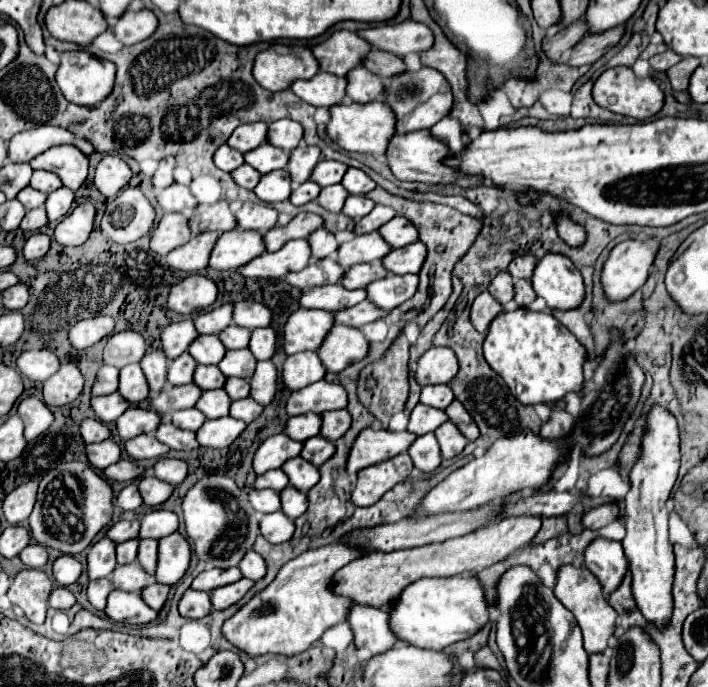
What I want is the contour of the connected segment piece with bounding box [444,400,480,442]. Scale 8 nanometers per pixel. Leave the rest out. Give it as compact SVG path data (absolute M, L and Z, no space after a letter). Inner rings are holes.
M454 400L446 410L444 410L446 414L448 414L448 418L462 430L462 434L472 442L472 440L476 440L478 436L480 436L480 432L478 432L478 426L476 426L476 422L472 420L472 416L464 410L464 406L460 404L460 400Z

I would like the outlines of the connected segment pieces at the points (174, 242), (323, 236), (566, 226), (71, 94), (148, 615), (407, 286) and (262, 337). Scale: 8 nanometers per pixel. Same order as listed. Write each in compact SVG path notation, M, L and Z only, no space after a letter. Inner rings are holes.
M164 214L162 220L152 228L150 250L166 256L172 248L178 248L190 240L188 218L182 214Z
M318 228L316 232L312 232L312 236L308 236L308 242L312 248L312 256L316 260L322 260L338 250L338 242L336 242L334 234L328 232L326 228Z
M564 212L554 214L554 218L556 218L558 234L560 234L560 238L562 238L568 246L580 248L580 246L586 242L586 230L584 230L584 226L576 224L574 220L570 220L570 216L564 214Z
M78 50L62 54L56 82L68 102L94 106L112 92L114 76L116 66L112 62Z
M124 590L110 592L108 606L104 612L114 622L124 622L124 624L134 624L134 626L150 624L152 620L158 618L158 612L152 610L138 592L124 592Z
M390 274L382 280L372 282L366 288L366 292L368 292L368 300L374 302L378 308L394 310L396 306L400 306L402 302L406 302L416 294L416 286L418 286L416 274L406 274L406 276Z
M256 328L250 338L250 350L256 360L270 360L276 352L276 332L272 328Z

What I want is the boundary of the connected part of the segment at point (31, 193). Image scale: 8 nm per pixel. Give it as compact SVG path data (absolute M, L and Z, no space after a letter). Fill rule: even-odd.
M24 188L20 194L18 194L18 200L22 202L22 206L26 208L26 210L32 210L32 208L38 208L38 206L42 206L44 202L46 202L46 194L44 192L36 192L34 188Z

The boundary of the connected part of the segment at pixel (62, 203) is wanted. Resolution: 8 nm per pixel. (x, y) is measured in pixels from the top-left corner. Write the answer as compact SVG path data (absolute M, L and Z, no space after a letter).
M64 186L58 188L56 192L48 194L48 202L44 204L46 212L48 212L48 220L58 222L60 218L64 218L68 214L72 202L74 202L74 192L64 188Z

